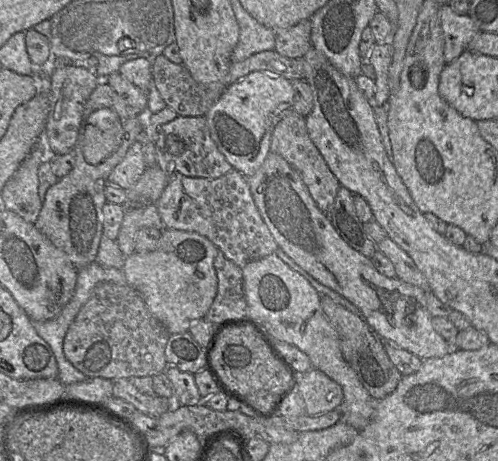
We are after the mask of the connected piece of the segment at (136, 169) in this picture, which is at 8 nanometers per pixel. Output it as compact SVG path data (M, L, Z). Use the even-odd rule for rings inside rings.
M136 141L130 146L123 160L112 170L108 183L128 190L138 181L146 168L142 144Z

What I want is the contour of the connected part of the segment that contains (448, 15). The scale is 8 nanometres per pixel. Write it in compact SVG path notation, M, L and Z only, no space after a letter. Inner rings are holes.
M448 4L440 6L439 16L444 37L444 59L448 64L467 49L480 30L468 14L460 14Z

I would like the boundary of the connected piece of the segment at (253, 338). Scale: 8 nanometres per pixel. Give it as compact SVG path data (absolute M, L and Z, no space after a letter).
M249 325L225 328L217 339L211 361L222 381L243 395L253 395L260 390L278 395L289 388L293 381L289 367Z

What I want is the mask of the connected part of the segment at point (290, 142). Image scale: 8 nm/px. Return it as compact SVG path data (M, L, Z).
M295 111L285 116L273 130L270 151L282 156L301 175L317 206L330 219L341 184L311 140L306 127L306 118Z

